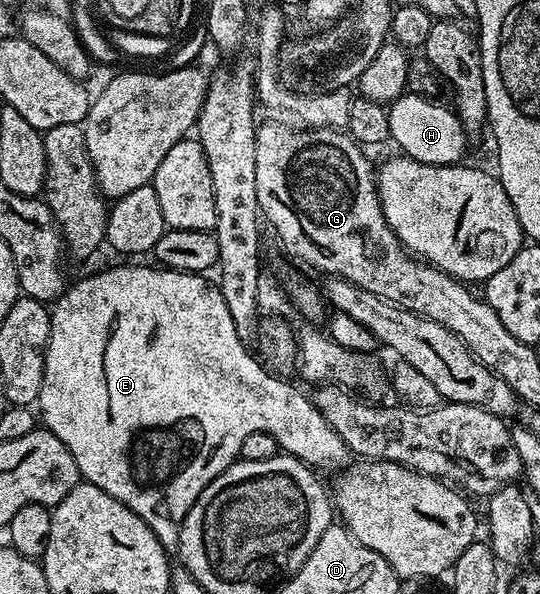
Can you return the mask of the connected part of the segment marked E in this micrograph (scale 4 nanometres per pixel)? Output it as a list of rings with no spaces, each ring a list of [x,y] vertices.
[[[112,266],[109,270],[100,270],[97,274],[74,283],[73,286],[71,283],[56,299],[50,310],[52,323],[44,357],[38,414],[41,419],[44,417],[43,425],[46,429],[54,436],[58,436],[62,444],[66,444],[70,456],[74,456],[74,464],[78,464],[83,481],[102,488],[102,492],[114,496],[114,500],[129,506],[152,529],[154,536],[158,536],[164,547],[176,548],[180,544],[180,525],[182,520],[186,520],[186,512],[190,512],[202,488],[206,488],[210,480],[217,478],[228,465],[240,458],[242,440],[246,440],[246,436],[254,436],[254,432],[266,432],[274,436],[277,447],[283,453],[291,454],[317,472],[323,470],[336,472],[347,467],[350,462],[350,451],[342,436],[338,436],[338,432],[334,432],[334,428],[326,424],[326,420],[316,408],[315,401],[309,395],[307,398],[298,387],[284,382],[288,380],[269,372],[259,357],[251,358],[248,355],[248,348],[238,336],[238,328],[234,328],[230,308],[226,308],[226,300],[222,300],[219,285],[212,283],[211,286],[204,279],[207,277],[203,273],[188,274],[185,270],[152,266]]]

